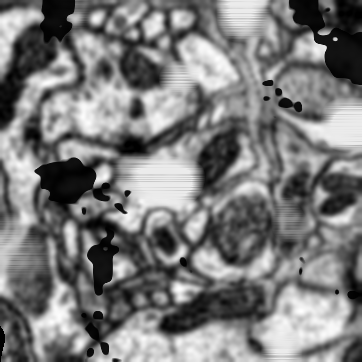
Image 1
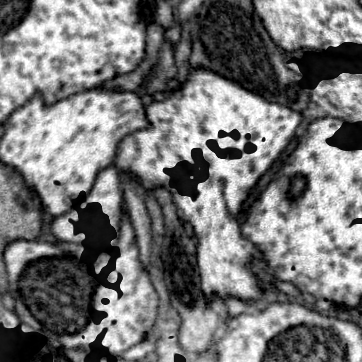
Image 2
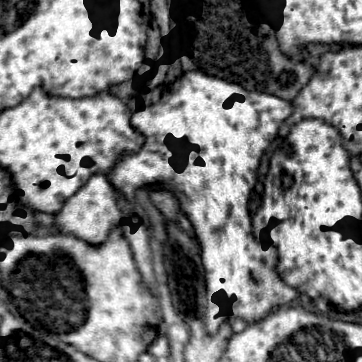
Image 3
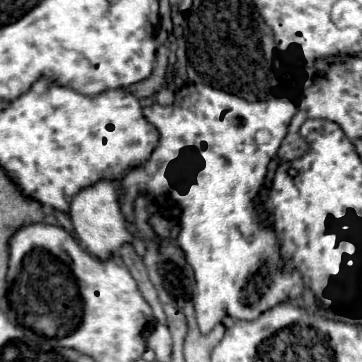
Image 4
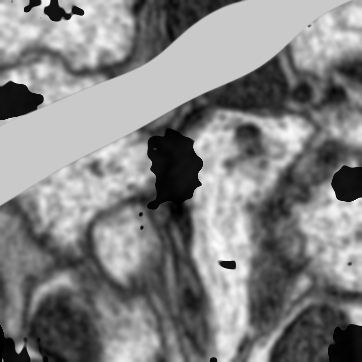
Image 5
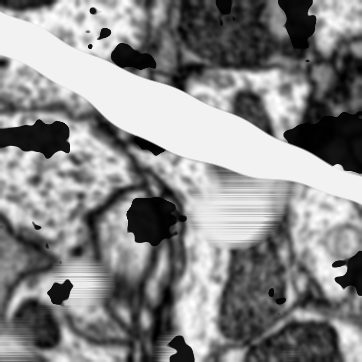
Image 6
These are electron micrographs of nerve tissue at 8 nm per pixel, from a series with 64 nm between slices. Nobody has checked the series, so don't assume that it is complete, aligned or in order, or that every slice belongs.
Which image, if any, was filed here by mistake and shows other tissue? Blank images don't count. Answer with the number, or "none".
1

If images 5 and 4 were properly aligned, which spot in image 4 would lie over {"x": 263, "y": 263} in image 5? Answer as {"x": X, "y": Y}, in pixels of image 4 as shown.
{"x": 256, "y": 242}

